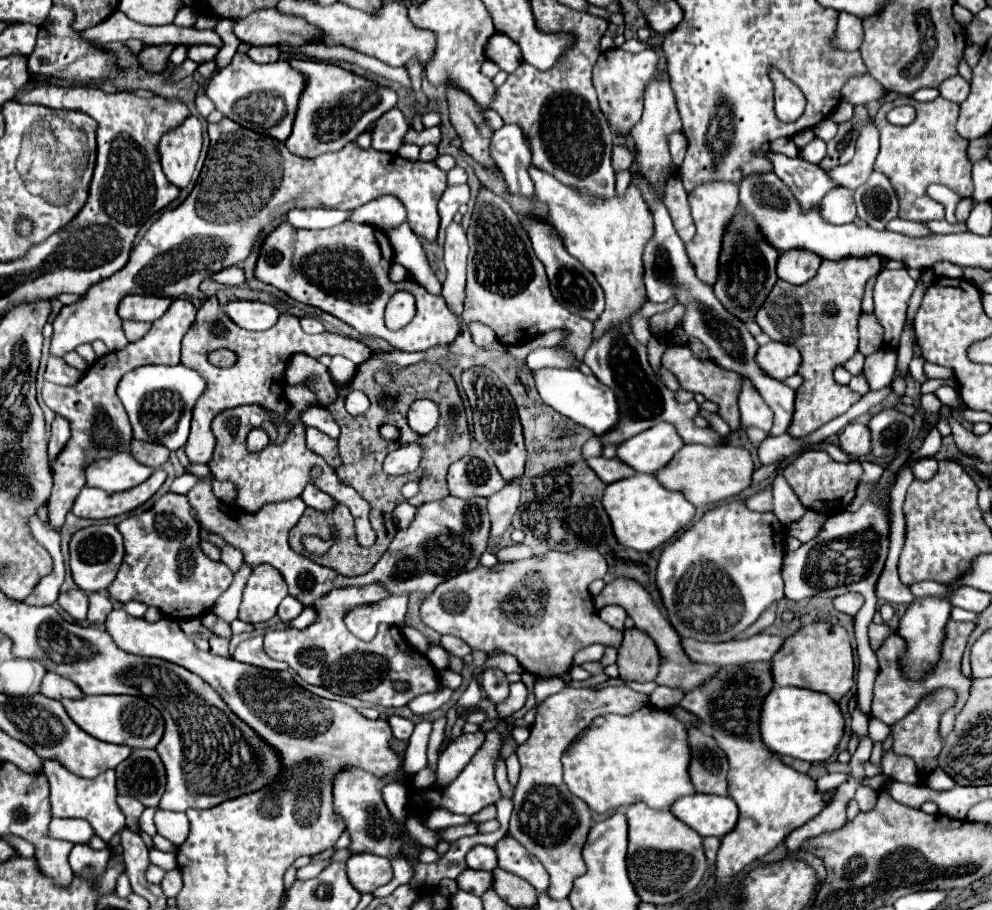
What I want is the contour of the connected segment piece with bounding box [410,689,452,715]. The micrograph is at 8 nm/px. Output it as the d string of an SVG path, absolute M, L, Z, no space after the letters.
M442 689L442 691L436 691L434 695L422 695L422 697L416 697L410 701L410 711L416 713L416 715L426 715L426 713L432 713L434 709L442 707L448 699L450 699L452 691L450 689Z

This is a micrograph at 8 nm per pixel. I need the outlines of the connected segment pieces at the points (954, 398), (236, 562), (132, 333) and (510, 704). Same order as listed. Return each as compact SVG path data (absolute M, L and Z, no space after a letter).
M940 387L940 389L936 391L936 397L938 397L944 405L948 405L950 409L958 409L958 407L962 405L958 393L956 393L952 387Z
M206 533L206 539L222 547L222 561L224 561L234 573L238 573L240 567L242 567L242 553L240 553L238 549L234 549L232 545L224 543L224 541L222 541L220 537L216 537L216 535L208 535L208 533Z
M124 321L124 333L126 333L126 339L128 339L128 341L138 341L148 329L150 329L150 323Z
M522 681L510 683L510 695L508 695L508 699L498 707L498 713L504 715L504 717L508 717L508 715L512 715L514 711L522 709L524 703L526 703L526 699L528 699L528 689L526 689L526 685L524 685Z

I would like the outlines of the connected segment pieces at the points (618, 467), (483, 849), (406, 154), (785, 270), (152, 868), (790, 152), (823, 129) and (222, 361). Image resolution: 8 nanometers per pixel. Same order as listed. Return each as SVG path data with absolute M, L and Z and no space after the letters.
M590 457L588 459L588 467L592 467L592 471L596 471L596 475L604 481L604 483L614 483L626 477L636 475L636 471L632 467L628 467L626 463L622 463L620 459L604 459L604 457Z
M476 845L468 851L466 855L466 865L470 869L484 869L484 871L492 871L498 863L496 863L496 851L492 847L486 845Z
M402 144L397 154L404 159L410 161L418 161L419 153L420 153L420 148L417 145Z
M802 249L782 251L776 263L776 271L782 281L802 285L816 275L820 261L822 259L812 255L812 251L802 251Z
M148 865L148 869L146 869L146 881L148 883L156 883L158 885L164 879L164 875L166 875L166 869L162 869L158 865Z
M776 139L770 143L770 151L772 153L782 153L782 155L788 155L788 157L796 157L798 155L798 147L794 145L792 139Z
M824 119L822 123L818 123L818 125L814 127L816 137L820 137L820 139L824 139L824 141L830 141L830 139L836 135L836 131L838 131L838 125L836 125L832 119Z
M216 349L208 355L208 361L216 367L232 367L236 363L236 353L232 353L230 349Z

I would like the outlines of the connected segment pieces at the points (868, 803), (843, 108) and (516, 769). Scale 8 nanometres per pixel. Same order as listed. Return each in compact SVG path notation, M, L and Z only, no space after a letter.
M858 787L858 789L856 789L854 799L858 801L860 811L870 811L870 809L876 805L878 795L876 795L876 793L874 793L870 787Z
M840 103L834 111L832 111L832 119L836 121L836 123L844 123L844 121L848 121L852 117L852 105L848 105L848 103Z
M512 753L510 757L505 759L506 767L508 767L508 781L512 787L516 787L518 783L518 775L520 775L520 761L516 757L516 753Z

